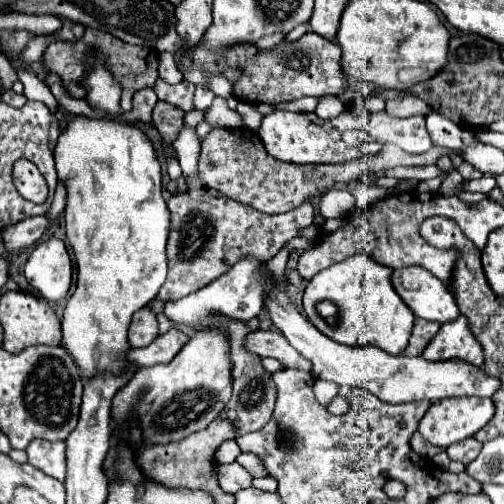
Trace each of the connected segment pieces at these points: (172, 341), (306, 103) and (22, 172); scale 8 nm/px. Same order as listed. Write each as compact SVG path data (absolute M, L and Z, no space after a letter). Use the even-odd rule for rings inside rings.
M168 330L166 334L160 334L152 344L130 350L128 358L130 362L136 362L140 368L154 366L154 364L166 364L180 352L186 340L188 336L182 334L180 330Z
M298 98L298 100L292 100L292 102L280 102L280 104L274 104L278 106L276 110L290 110L290 112L310 112L314 110L318 104L318 98Z
M18 160L14 164L14 184L18 192L34 204L42 204L48 196L46 180L38 172L38 168L28 160Z

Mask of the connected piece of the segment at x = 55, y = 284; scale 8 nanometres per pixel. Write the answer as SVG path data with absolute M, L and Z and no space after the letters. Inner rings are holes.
M56 238L40 242L24 266L24 276L44 300L66 298L72 282L72 262L64 242Z

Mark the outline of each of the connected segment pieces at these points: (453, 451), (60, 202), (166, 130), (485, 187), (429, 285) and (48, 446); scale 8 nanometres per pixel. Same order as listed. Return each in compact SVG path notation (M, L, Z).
M470 438L470 440L462 440L458 444L452 444L448 448L448 456L450 456L450 460L470 464L470 460L474 460L478 456L480 448L482 448L482 442L478 442L476 438Z
M58 180L54 202L52 202L52 208L48 212L48 218L56 218L64 210L64 204L66 204L66 184L62 180Z
M158 102L154 106L154 112L152 112L152 120L160 132L160 138L166 142L166 144L172 144L172 140L178 136L180 128L182 128L182 122L184 122L184 110L168 104L168 102Z
M483 175L479 179L466 180L464 183L465 192L488 193L496 187L496 180L493 176Z
M420 266L394 270L392 284L404 304L414 312L414 320L418 317L448 324L460 316L446 284Z
M34 440L26 454L28 464L34 468L40 468L44 474L64 482L66 478L66 456L64 456L66 444L64 442L46 442L46 440Z

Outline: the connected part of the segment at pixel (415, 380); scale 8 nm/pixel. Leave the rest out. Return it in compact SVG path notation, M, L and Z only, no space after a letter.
M282 248L272 260L264 264L264 268L276 276L278 284L274 288L274 294L266 302L266 310L274 322L274 326L288 338L288 342L312 362L312 374L322 380L336 382L338 386L354 386L354 388L366 388L374 396L378 396L382 402L388 404L404 404L404 402L416 402L416 400L440 400L450 396L488 396L494 394L496 388L500 388L500 380L484 374L480 368L450 360L450 362L428 362L424 358L406 358L406 356L390 356L382 352L380 348L350 348L342 346L328 336L324 336L314 324L310 324L308 318L304 318L290 302L286 294L286 276L284 268L288 262L288 256L292 254L290 248Z

